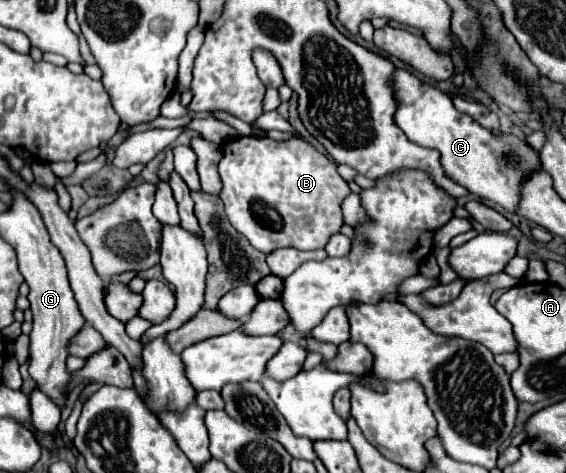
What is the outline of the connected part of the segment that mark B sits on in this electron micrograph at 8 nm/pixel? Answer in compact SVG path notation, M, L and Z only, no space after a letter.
M238 137L226 141L222 145L224 157L218 165L222 177L222 191L220 199L224 201L224 211L230 225L242 233L252 247L262 253L272 253L282 247L294 247L300 251L314 251L324 249L328 237L340 233L344 225L342 215L342 201L348 197L350 187L336 171L336 163L328 159L324 153L316 151L304 139L286 139L274 141L270 137L256 139L256 137Z

